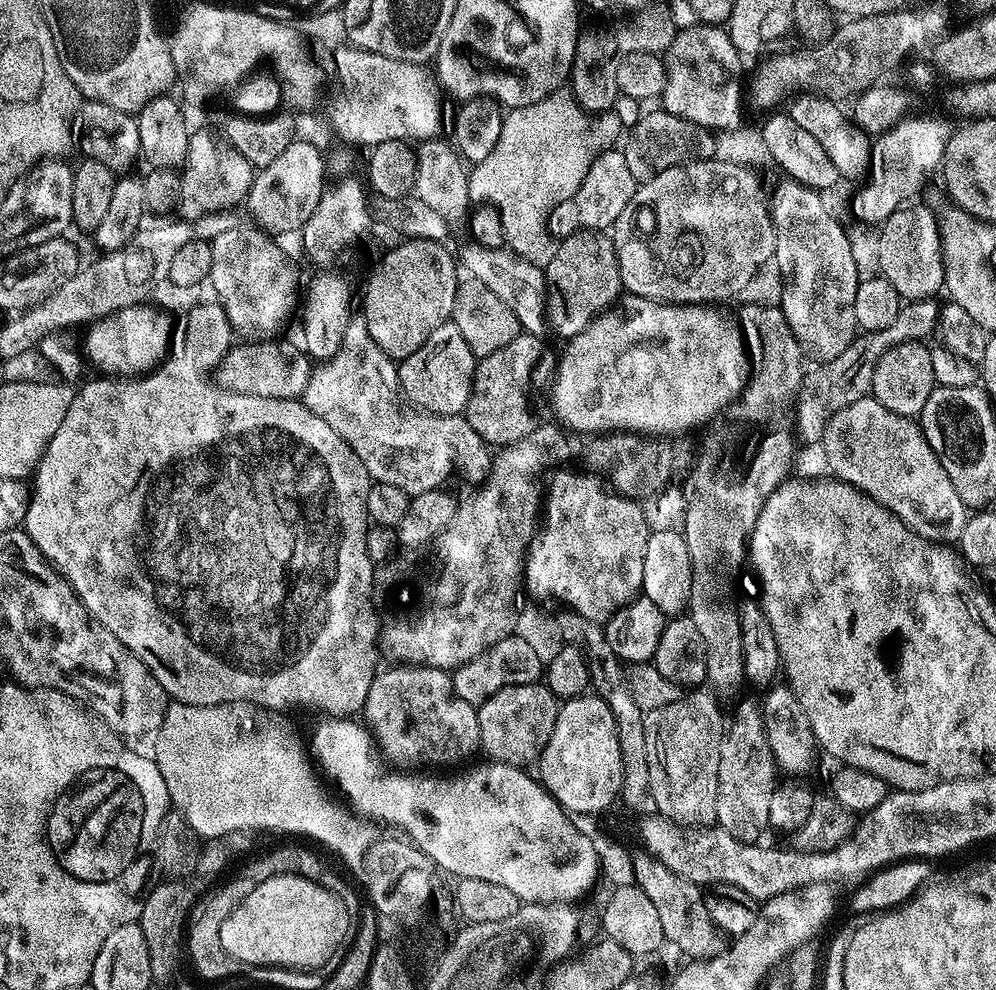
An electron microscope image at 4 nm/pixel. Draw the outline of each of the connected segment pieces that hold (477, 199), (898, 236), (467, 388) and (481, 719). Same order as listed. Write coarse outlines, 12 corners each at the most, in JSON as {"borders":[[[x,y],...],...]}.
{"borders":[[[563,88],[505,113],[468,200],[547,269],[549,214],[620,134]],[[920,202],[879,225],[876,264],[901,301],[944,288],[936,213]],[[447,320],[399,361],[400,390],[458,416],[478,357]],[[547,683],[506,686],[479,705],[493,761],[539,761],[561,701]]]}

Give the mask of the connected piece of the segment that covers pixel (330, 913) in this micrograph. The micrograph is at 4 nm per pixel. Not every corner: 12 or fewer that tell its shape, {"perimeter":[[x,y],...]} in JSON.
{"perimeter":[[255,885],[222,922],[240,963],[316,970],[350,932],[334,892]]}

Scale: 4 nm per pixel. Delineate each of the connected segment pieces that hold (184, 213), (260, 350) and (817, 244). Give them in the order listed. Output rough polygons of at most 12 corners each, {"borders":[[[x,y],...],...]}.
{"borders":[[[193,131],[178,216],[243,205],[252,164],[227,140]],[[268,338],[237,343],[224,358],[223,387],[295,400],[312,378],[303,347]],[[797,180],[770,192],[778,307],[809,361],[858,335],[862,273]]]}

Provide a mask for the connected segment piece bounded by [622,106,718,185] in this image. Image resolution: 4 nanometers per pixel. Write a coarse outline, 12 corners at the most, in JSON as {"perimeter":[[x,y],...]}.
{"perimeter":[[656,106],[622,144],[637,185],[717,159],[717,133]]}

